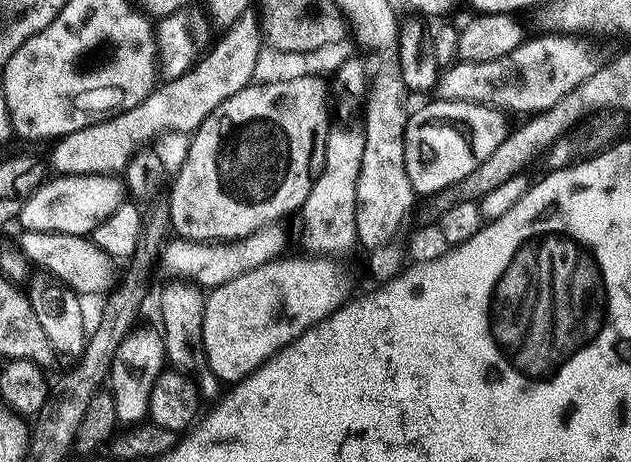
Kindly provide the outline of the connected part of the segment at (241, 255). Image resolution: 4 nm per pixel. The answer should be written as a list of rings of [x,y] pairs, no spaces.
[[[268,222],[236,240],[204,242],[171,238],[162,246],[161,262],[173,272],[172,275],[191,281],[203,290],[210,290],[225,282],[233,282],[233,278],[241,278],[241,274],[249,274],[249,270],[257,270],[257,266],[280,259],[288,251],[287,232],[282,226],[279,222]]]

